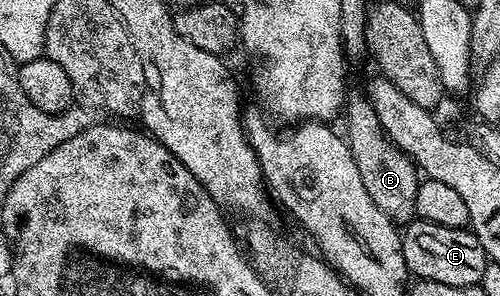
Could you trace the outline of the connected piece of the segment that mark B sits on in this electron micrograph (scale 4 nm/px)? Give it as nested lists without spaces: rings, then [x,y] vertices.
[[[349,95],[346,100],[346,116],[347,112],[348,149],[352,151],[352,157],[358,166],[358,174],[362,174],[366,194],[370,194],[370,198],[374,198],[374,206],[378,206],[378,210],[382,210],[382,214],[386,214],[394,222],[411,221],[416,216],[416,195],[421,182],[416,164],[380,129],[378,114],[374,114],[374,106],[367,95]]]

